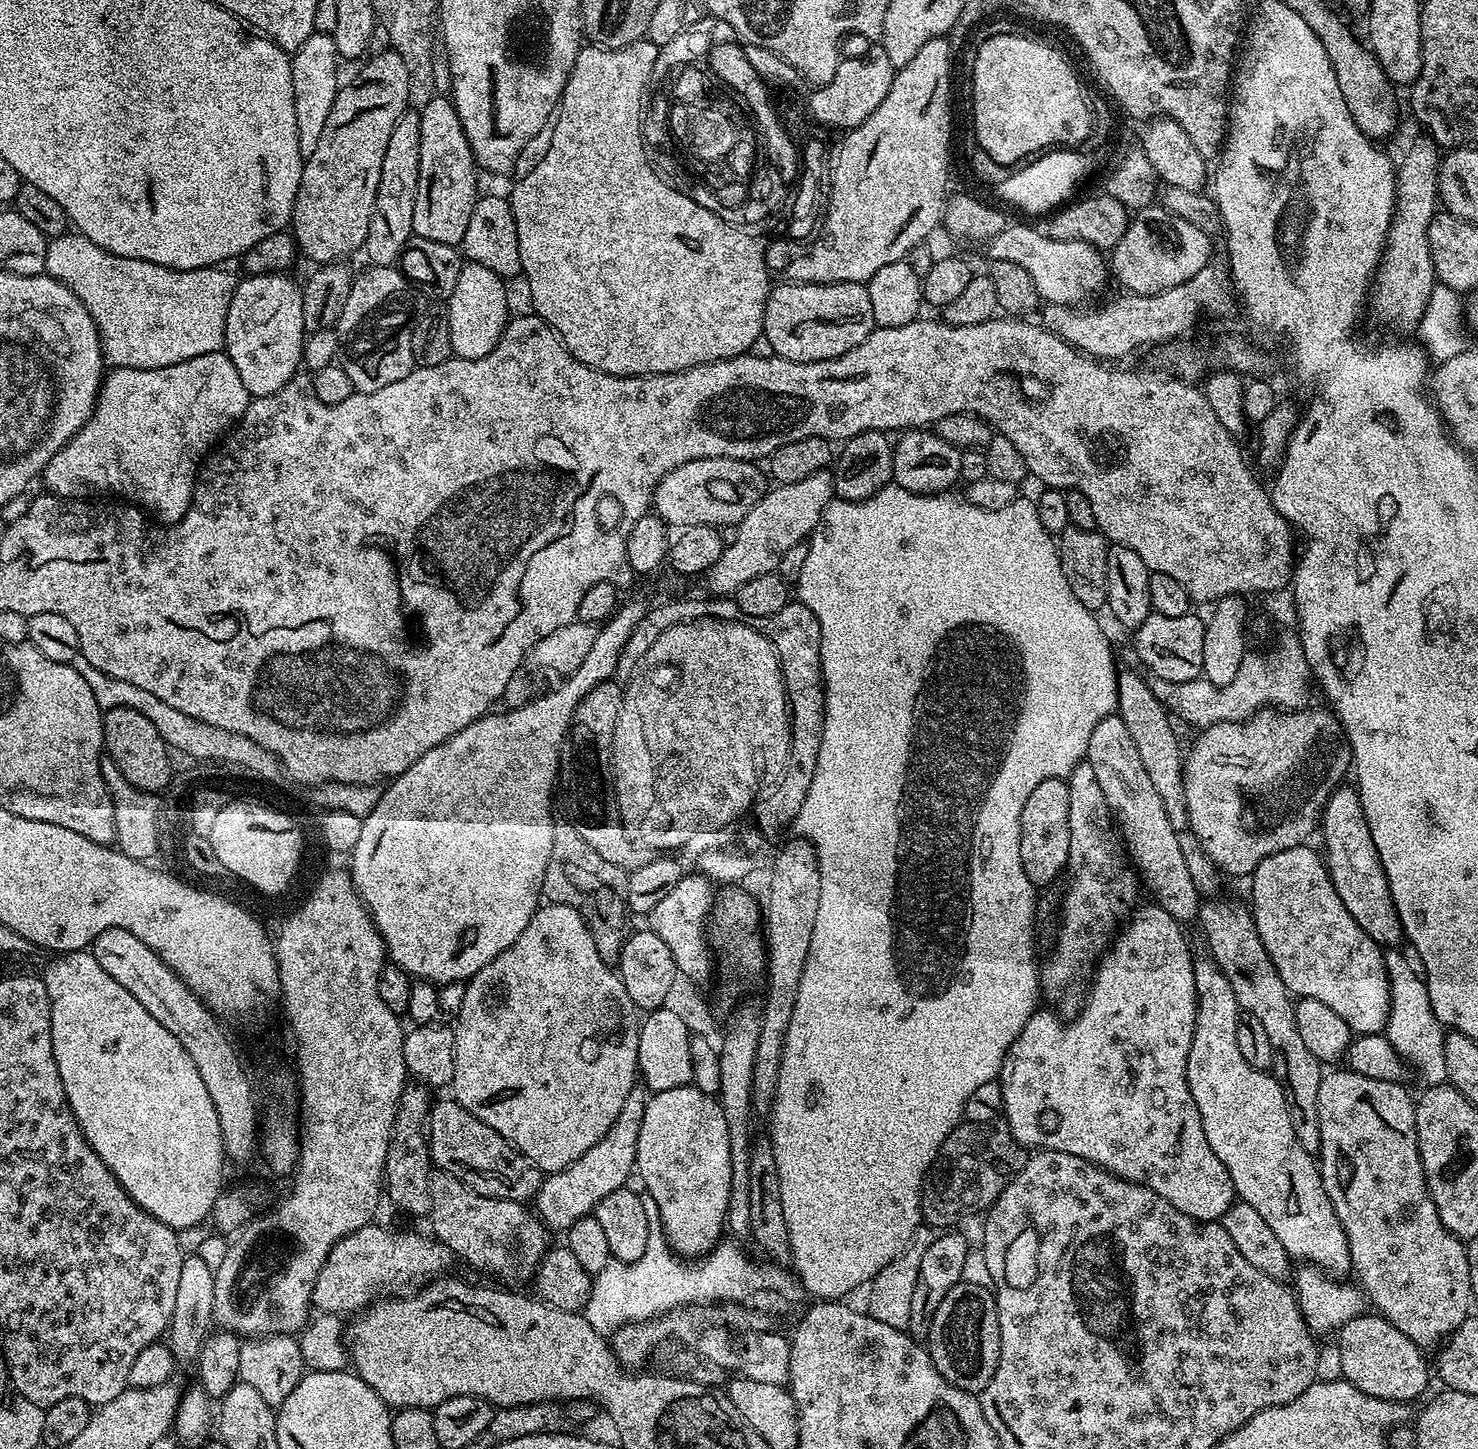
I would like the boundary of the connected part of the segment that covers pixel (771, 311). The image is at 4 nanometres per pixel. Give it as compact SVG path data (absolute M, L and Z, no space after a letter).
M783 282L771 289L764 311L764 335L770 338L775 355L790 362L818 362L838 358L846 350L854 350L876 329L874 309L870 306L870 294L864 284L838 282L837 284L793 284Z

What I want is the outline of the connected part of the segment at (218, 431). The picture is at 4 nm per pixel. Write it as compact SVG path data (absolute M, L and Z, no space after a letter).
M223 350L174 366L112 368L97 391L96 406L88 421L44 467L42 481L48 487L45 489L51 495L69 498L84 498L92 494L88 492L109 492L112 495L109 497L134 504L149 517L157 516L161 525L176 524L192 505L196 477L209 451L208 444L215 445L239 421L248 409L249 399L238 370L234 370L234 362Z

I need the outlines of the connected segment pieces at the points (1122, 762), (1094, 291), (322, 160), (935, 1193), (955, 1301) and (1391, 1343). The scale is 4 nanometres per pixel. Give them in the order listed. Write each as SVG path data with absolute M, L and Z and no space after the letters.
M1118 714L1102 718L1102 722L1094 726L1086 763L1094 766L1102 794L1106 794L1108 810L1118 825L1119 835L1126 845L1131 863L1138 869L1143 887L1152 891L1156 899L1153 901L1164 908L1172 919L1195 921L1200 914L1202 897L1194 886L1194 878L1190 878L1190 870L1186 870L1186 858L1178 846L1177 832L1174 826L1170 826L1170 818L1166 818L1166 806L1162 806L1158 790L1154 790L1142 767L1142 758L1138 758L1134 738L1130 738L1130 730L1126 730L1126 722L1122 722Z
M1016 224L1005 226L1002 234L987 241L989 261L1005 260L1018 262L1030 278L1034 278L1037 297L1045 305L1066 304L1069 306L1084 306L1104 288L1104 272L1106 276L1106 256L1099 248L1077 240L1055 240L1046 238L1035 226Z
M391 50L377 52L369 55L363 64L364 69L357 74L356 81L348 85L345 83L334 98L318 137L318 144L314 147L314 154L310 154L304 161L294 202L290 221L293 239L299 251L301 248L317 264L335 263L363 247L376 207L376 191L382 174L382 158L386 158L386 145L390 142L394 122L398 122L398 118L402 118L410 106L406 62L402 62L398 53Z
M1003 1122L991 1124L957 1124L942 1142L932 1167L920 1186L920 1215L925 1225L937 1230L947 1229L959 1216L972 1216L991 1208L1002 1190L1023 1170L1029 1153L1010 1134Z
M956 1284L938 1310L926 1335L926 1347L934 1366L946 1382L958 1386L958 1390L979 1394L994 1378L994 1370L1000 1357L1000 1331L996 1297L991 1287L980 1284Z
M1361 1314L1339 1329L1340 1336L1340 1368L1343 1379L1350 1381L1358 1390L1370 1394L1374 1398L1395 1400L1397 1402L1412 1402L1415 1396L1420 1396L1428 1388L1428 1364L1424 1361L1425 1353L1417 1344L1410 1342L1398 1326L1394 1326L1379 1314Z

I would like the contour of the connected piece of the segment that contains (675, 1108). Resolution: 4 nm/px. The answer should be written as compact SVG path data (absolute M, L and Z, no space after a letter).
M664 1086L657 1096L647 1097L645 1118L638 1135L635 1167L641 1176L642 1188L658 1202L658 1214L664 1227L664 1239L681 1258L700 1258L712 1251L721 1239L724 1219L728 1216L728 1199L732 1196L732 1163L730 1162L730 1130L726 1126L719 1099L702 1094L694 1086Z

